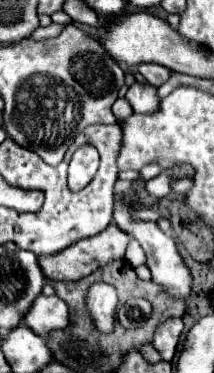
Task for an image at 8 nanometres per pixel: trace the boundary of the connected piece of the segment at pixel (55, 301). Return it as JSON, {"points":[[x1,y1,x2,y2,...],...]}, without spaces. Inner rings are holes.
{"points":[[40,295,40,299,36,299,36,307,28,311,24,321,34,333,48,335,48,331,64,329,70,323,68,315,70,315,70,309,58,295,52,295,52,297]]}

